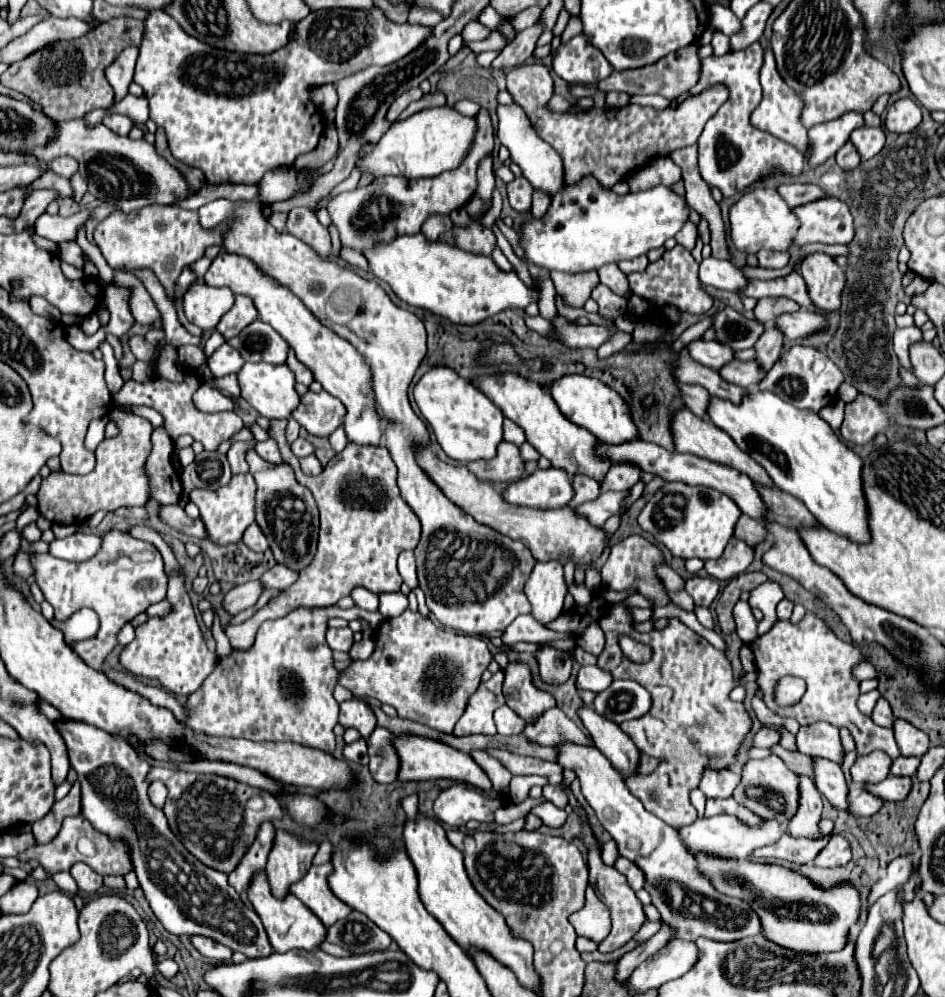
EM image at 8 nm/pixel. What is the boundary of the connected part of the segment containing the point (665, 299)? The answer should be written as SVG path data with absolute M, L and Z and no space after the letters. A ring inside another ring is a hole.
M682 245L664 251L664 255L656 263L650 263L646 271L630 273L628 281L634 295L640 295L652 303L650 315L656 315L662 305L674 305L680 311L690 311L690 313L704 313L712 307L712 297L700 287L698 281L698 263L690 255L690 251L684 249Z

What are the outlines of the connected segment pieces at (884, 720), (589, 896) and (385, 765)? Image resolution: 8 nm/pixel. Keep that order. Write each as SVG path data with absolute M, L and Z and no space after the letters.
M884 697L878 699L874 711L872 711L872 721L876 725L882 725L882 727L892 727L892 721L894 721L894 715L892 715L892 709L888 705L888 701L884 701Z
M592 885L586 887L586 905L570 915L570 925L578 935L584 935L596 943L610 933L610 913L594 893Z
M376 727L366 739L368 743L368 769L378 783L394 783L400 771L400 757L394 747L394 735L388 729Z

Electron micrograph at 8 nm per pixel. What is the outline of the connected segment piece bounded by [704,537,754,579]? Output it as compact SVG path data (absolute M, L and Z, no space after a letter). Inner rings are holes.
M732 537L730 543L726 545L722 557L708 559L704 569L714 579L730 579L738 573L744 573L748 569L748 565L752 563L752 557L754 557L754 549L750 545L746 545L744 541Z

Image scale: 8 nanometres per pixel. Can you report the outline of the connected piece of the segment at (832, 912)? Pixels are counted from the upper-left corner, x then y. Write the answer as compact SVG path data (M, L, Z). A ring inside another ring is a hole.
M696 853L698 871L712 885L730 897L746 901L760 917L762 935L796 953L834 953L848 943L848 931L860 919L860 893L852 881L840 881L828 889L816 885L810 877L776 865L752 859L728 859L718 855Z

